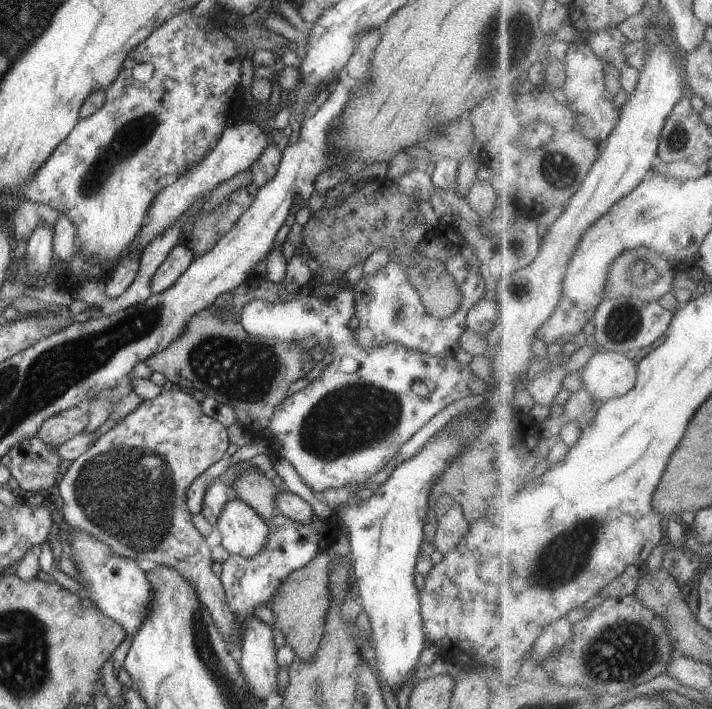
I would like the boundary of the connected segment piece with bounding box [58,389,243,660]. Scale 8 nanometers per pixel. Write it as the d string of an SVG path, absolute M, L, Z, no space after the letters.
M163 390L153 400L146 400L124 420L116 424L75 459L66 470L58 494L61 500L59 516L65 526L86 532L106 544L115 554L135 559L152 560L182 573L197 591L198 599L210 612L220 635L227 643L228 653L240 660L240 634L232 612L226 603L219 577L211 570L213 560L205 538L196 530L186 505L186 492L192 482L223 458L231 443L224 424L204 414L200 403L184 391Z

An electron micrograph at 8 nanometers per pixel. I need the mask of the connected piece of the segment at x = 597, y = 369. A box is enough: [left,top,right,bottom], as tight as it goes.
[582,349,639,403]

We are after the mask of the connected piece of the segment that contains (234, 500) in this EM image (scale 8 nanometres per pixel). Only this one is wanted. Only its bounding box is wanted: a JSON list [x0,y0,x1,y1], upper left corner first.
[217,495,269,557]

